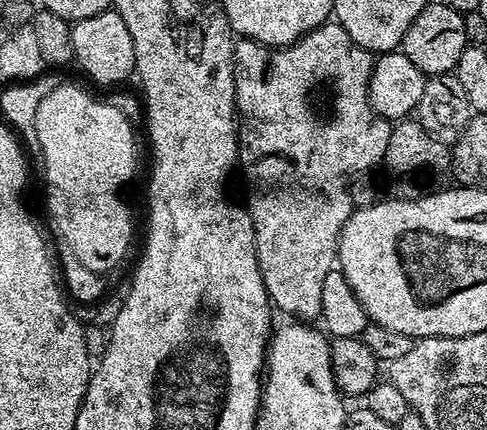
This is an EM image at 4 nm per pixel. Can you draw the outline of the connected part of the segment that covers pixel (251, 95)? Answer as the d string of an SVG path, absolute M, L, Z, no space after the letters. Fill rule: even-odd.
M335 21L316 27L309 35L303 35L297 43L288 47L263 47L252 39L241 38L232 48L232 72L234 73L234 93L236 94L236 110L238 112L238 163L244 166L244 179L248 182L248 203L246 210L252 216L254 233L256 234L256 256L258 269L262 273L262 281L268 290L268 297L277 312L285 311L288 317L296 321L319 320L322 309L322 281L326 281L326 273L334 269L337 262L336 246L340 240L342 225L352 216L352 198L348 189L353 179L368 173L372 166L383 164L386 145L390 141L393 124L383 119L370 105L368 100L368 82L372 76L373 52L362 49Z

